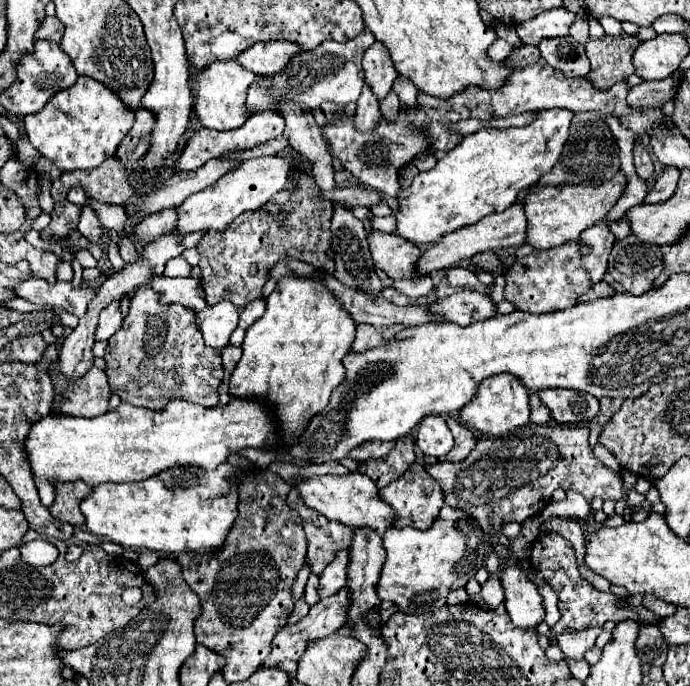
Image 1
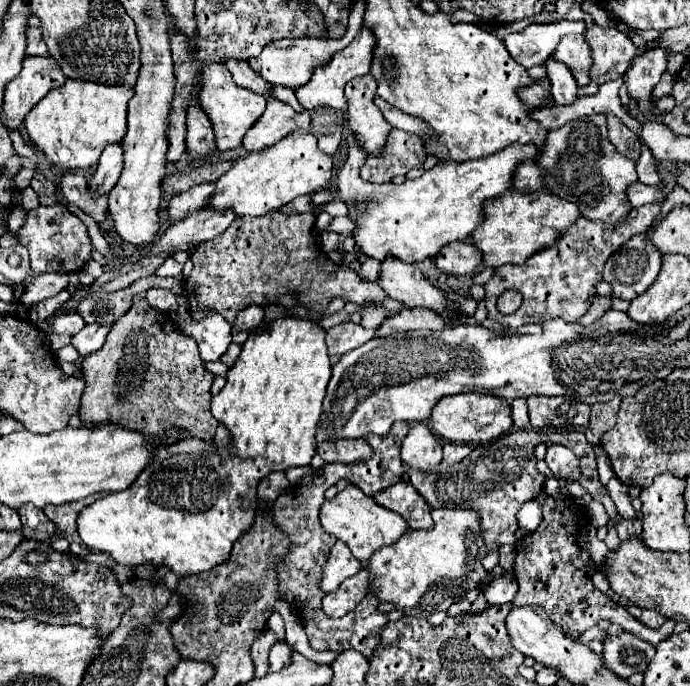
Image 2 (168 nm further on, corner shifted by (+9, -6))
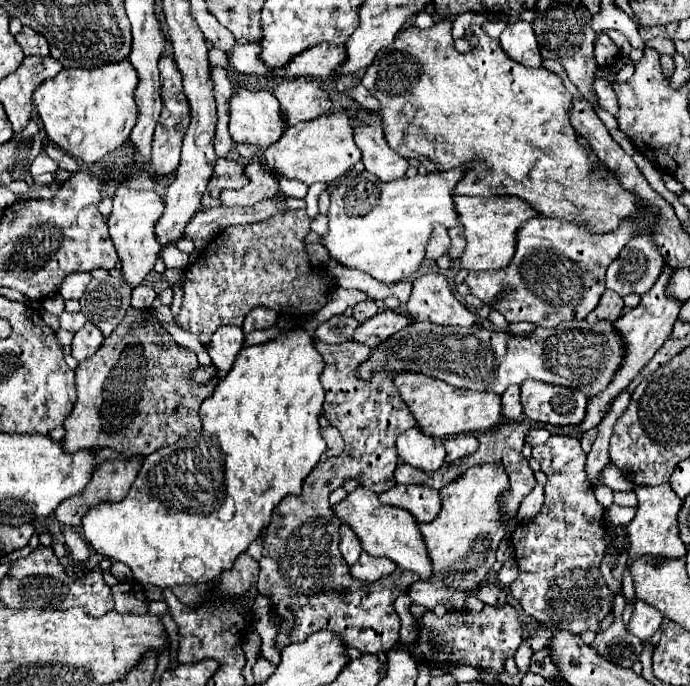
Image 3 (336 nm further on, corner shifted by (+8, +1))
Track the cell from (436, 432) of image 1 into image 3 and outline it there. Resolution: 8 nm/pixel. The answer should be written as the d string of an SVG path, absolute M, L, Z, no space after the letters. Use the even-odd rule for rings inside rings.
M417 426L405 430L397 438L397 450L407 464L425 472L437 470L445 458L443 440L433 440L433 436L425 436L425 432Z

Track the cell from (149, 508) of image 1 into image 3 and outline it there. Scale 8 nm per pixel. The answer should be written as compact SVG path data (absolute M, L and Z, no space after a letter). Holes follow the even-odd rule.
M289 330L279 334L275 340L269 340L265 344L257 344L257 346L247 346L243 348L235 362L233 368L227 372L227 376L217 384L215 394L209 396L203 404L201 404L201 420L203 420L203 432L207 432L207 436L215 436L215 440L179 440L177 444L165 446L153 454L149 454L129 490L129 494L121 500L121 502L99 502L95 506L91 506L87 510L87 514L83 516L83 534L85 540L93 546L95 552L109 556L113 560L119 560L123 564L127 564L133 570L133 576L137 582L141 584L155 584L159 588L165 586L177 586L182 584L197 584L197 582L209 582L209 580L217 580L219 574L227 568L231 568L231 564L235 562L235 558L245 552L249 548L249 544L261 534L261 528L269 524L271 520L271 512L273 508L281 502L283 496L287 494L299 494L301 492L301 482L303 478L311 472L311 468L319 462L319 456L325 452L327 444L321 436L321 426L319 426L319 418L321 418L321 408L323 408L323 386L321 386L321 376L323 372L323 356L317 352L315 348L315 338L303 330ZM217 492L225 492L224 502L221 504L215 514L215 496Z

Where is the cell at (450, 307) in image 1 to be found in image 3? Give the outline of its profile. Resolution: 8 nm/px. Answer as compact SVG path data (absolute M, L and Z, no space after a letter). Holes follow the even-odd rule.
M383 310L379 314L375 314L371 320L363 322L359 326L359 332L355 332L355 342L367 344L367 346L375 346L383 340L387 340L389 336L393 336L395 332L399 332L401 328L409 326L413 320L411 316L397 312L397 310Z

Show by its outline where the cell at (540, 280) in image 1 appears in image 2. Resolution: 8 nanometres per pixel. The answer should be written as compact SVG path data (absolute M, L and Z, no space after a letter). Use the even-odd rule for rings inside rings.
M662 203L634 207L620 225L608 229L604 229L604 223L580 217L576 223L566 227L566 231L562 231L554 247L544 247L522 265L498 267L492 279L484 285L484 305L488 309L490 319L500 321L502 325L506 323L512 329L518 329L526 323L540 323L556 317L570 323L578 321L590 309L590 299L596 297L596 285L602 281L602 267L606 259L614 251L618 251L618 247L622 247L630 237L644 233L660 213L660 207ZM504 289L516 289L524 297L522 307L512 315L502 315L496 309L496 299L504 293Z

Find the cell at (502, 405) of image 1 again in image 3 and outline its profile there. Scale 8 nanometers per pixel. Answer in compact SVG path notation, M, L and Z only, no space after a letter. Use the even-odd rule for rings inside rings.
M409 372L395 376L395 386L399 388L405 404L411 408L417 426L433 438L457 436L467 432L489 432L499 428L499 424L505 420L501 396L495 396L491 392L459 390L451 388L449 384L443 384L441 380L431 380L429 376L415 376Z

